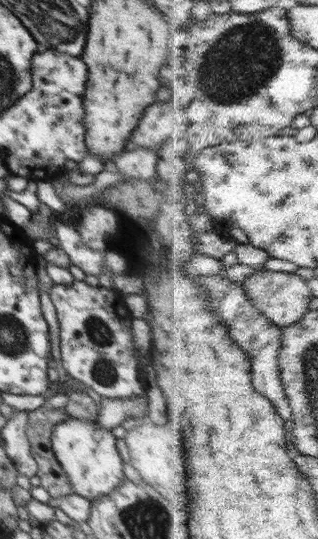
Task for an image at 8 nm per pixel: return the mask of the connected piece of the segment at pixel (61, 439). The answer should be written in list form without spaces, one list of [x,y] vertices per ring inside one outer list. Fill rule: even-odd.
[[[69,417],[57,424],[52,431],[52,451],[65,470],[73,493],[91,501],[111,493],[125,478],[115,435],[111,430],[101,428],[97,421]]]

